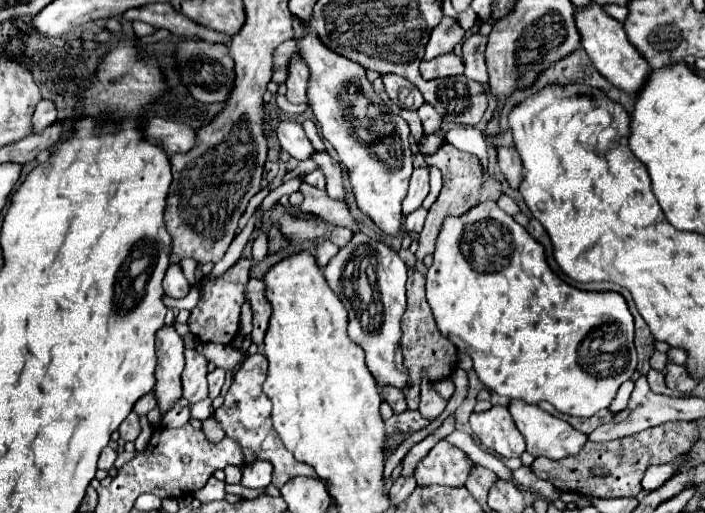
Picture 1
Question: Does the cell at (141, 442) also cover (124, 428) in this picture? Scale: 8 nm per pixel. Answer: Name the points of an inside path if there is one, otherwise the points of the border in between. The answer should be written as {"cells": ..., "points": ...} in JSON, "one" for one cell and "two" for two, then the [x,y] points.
{"cells":"two","points":[[134,442],[141,432],[140,416]]}

